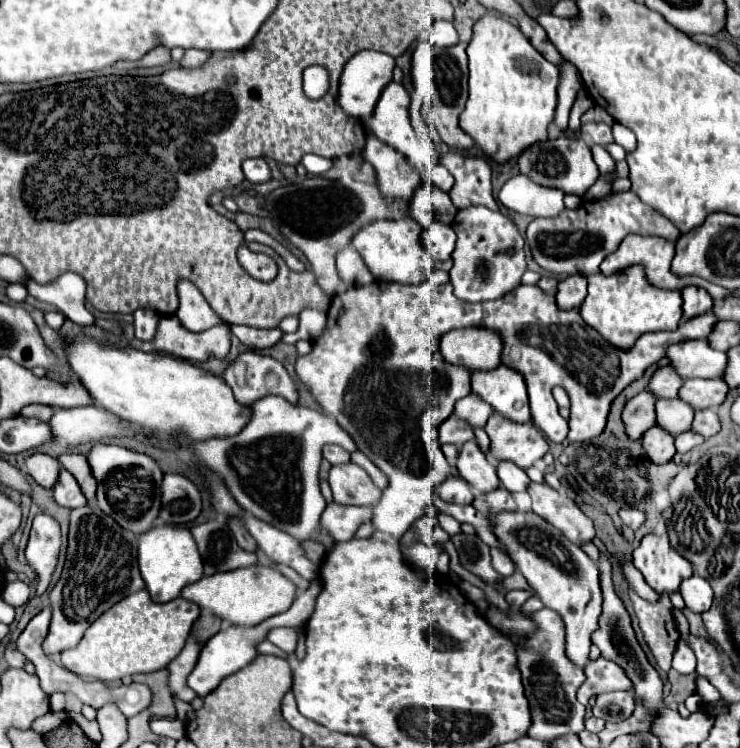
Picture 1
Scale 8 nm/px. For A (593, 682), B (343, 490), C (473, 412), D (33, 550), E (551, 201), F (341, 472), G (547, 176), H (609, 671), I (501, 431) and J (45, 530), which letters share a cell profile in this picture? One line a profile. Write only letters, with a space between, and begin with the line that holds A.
A H
B F
C
D J
E
G
I

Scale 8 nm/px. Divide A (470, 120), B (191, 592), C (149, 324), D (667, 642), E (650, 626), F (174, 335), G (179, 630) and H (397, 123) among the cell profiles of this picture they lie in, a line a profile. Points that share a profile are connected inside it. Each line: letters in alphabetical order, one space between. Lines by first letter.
A
B
C
D E
F
G
H

